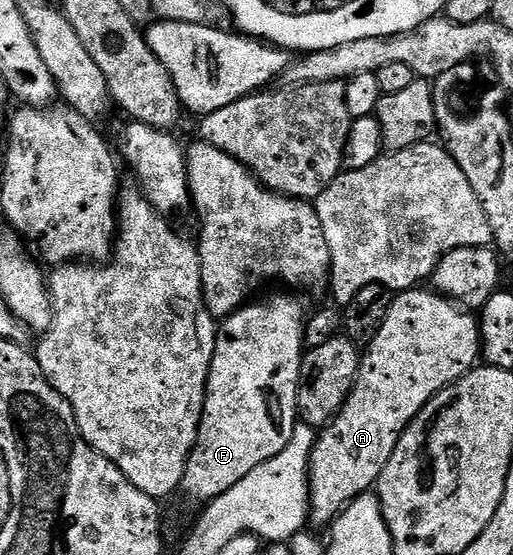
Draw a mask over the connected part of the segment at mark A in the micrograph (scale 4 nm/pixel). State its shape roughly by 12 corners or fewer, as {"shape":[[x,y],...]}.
{"shape":[[395,294],[310,457],[311,524],[377,484],[436,393],[479,366],[477,318]]}

